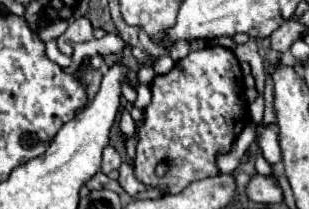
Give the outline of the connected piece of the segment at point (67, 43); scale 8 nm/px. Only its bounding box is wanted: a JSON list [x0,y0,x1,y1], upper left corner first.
[57,18,93,56]

